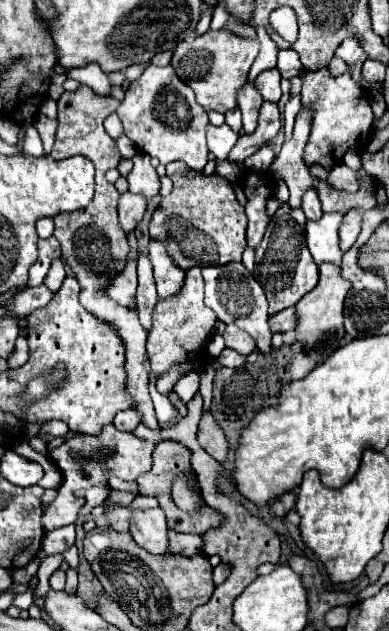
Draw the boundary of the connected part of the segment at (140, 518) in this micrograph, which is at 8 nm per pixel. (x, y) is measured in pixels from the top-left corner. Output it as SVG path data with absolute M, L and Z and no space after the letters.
M160 507L134 511L130 517L130 535L142 549L150 553L154 555L166 553L168 527L164 519L164 511Z

